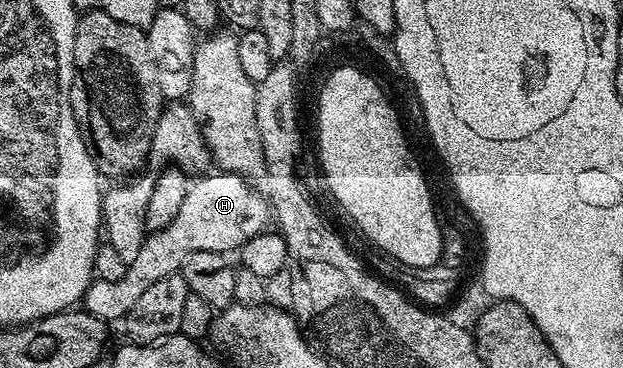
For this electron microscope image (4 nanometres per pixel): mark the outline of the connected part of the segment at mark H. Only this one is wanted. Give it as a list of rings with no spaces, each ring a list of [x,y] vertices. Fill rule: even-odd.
[[[210,171],[191,180],[188,195],[184,195],[184,204],[181,205],[176,219],[172,219],[172,223],[168,223],[168,227],[149,234],[143,240],[136,259],[127,264],[124,279],[115,279],[112,283],[97,279],[91,280],[84,298],[86,312],[96,315],[96,319],[107,323],[121,322],[128,315],[128,311],[132,311],[132,307],[136,307],[140,295],[144,295],[144,291],[148,291],[148,287],[152,287],[152,283],[160,283],[160,279],[175,276],[181,270],[182,264],[196,251],[216,251],[223,255],[230,255],[233,249],[234,252],[241,250],[242,245],[248,243],[248,239],[267,232],[269,225],[266,224],[271,224],[272,221],[270,203],[259,190],[258,194],[254,189],[257,188],[251,182],[235,173]]]

